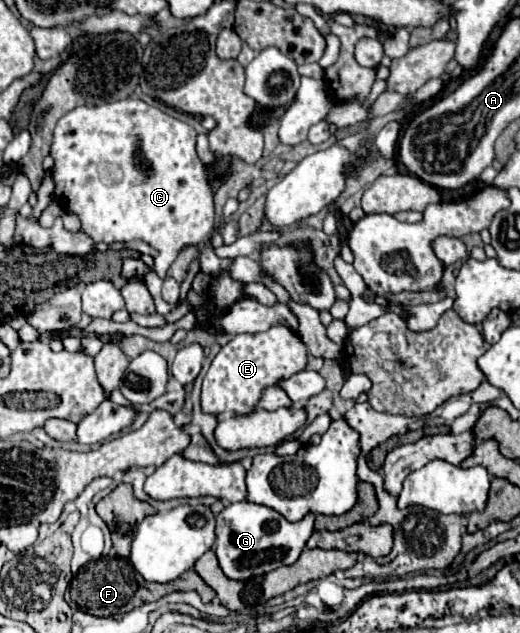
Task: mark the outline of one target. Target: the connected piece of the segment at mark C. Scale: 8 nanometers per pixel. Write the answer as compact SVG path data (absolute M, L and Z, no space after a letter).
M123 99L115 103L105 103L99 107L77 107L63 115L57 121L55 133L53 133L53 145L51 145L51 157L55 159L53 167L53 181L55 181L55 201L69 213L75 213L81 219L83 233L87 233L93 241L143 241L151 245L157 255L153 257L153 269L163 279L171 263L177 259L183 247L197 247L199 261L203 265L203 271L213 277L213 273L221 273L221 269L229 269L229 277L233 281L241 283L261 283L271 293L275 293L279 303L289 305L291 313L299 319L299 337L309 347L309 353L313 357L321 359L343 359L343 347L333 343L325 335L325 327L319 321L319 311L315 311L309 305L301 305L273 281L273 277L265 277L261 273L261 265L255 257L237 257L237 259L221 259L211 249L211 231L213 231L213 191L207 181L205 167L201 159L195 153L195 139L197 131L163 113L157 107L147 105L141 99Z

